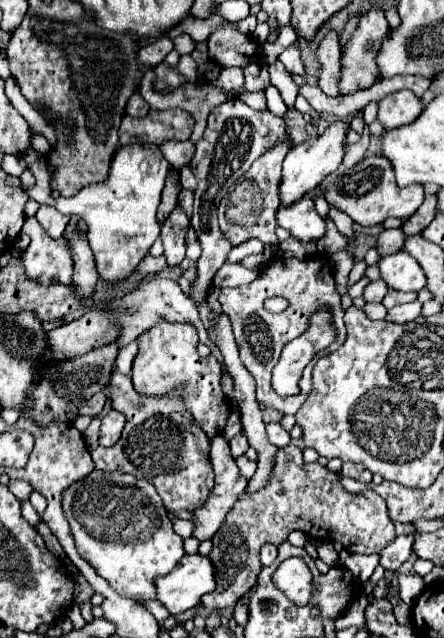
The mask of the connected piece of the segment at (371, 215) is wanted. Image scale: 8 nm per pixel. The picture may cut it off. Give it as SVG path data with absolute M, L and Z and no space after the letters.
M368 156L360 160L350 172L342 176L342 180L334 180L328 184L324 198L328 204L334 204L342 212L346 212L354 222L362 226L382 224L388 216L394 218L408 218L412 216L420 204L424 202L424 186L422 184L410 184L406 188L400 188L394 178L394 168L386 156Z

